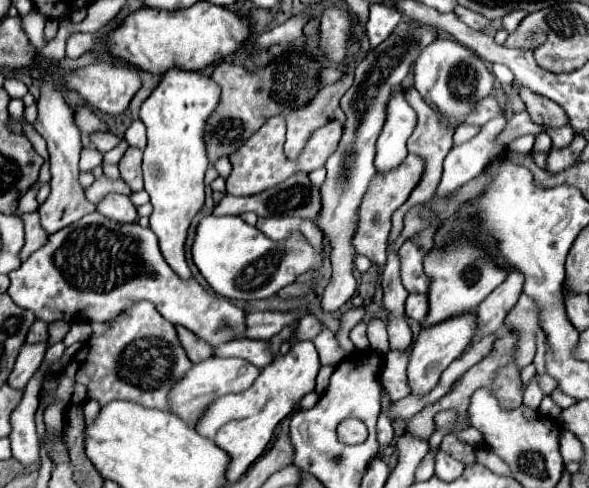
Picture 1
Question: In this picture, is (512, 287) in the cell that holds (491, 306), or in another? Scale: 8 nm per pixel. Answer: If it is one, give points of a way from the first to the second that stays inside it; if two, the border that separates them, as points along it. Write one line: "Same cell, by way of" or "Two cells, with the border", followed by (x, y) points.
Same cell, by way of (501, 296)

